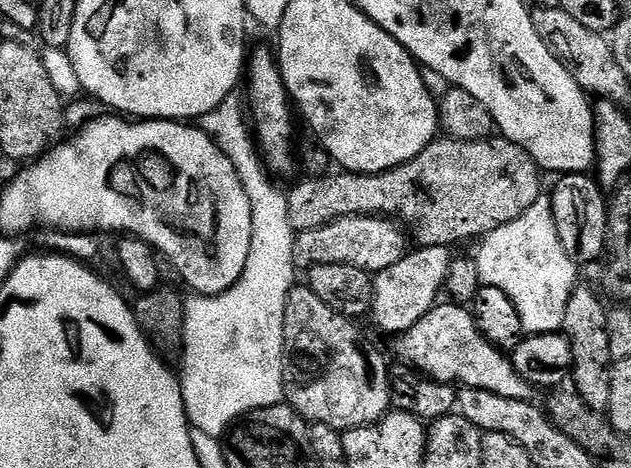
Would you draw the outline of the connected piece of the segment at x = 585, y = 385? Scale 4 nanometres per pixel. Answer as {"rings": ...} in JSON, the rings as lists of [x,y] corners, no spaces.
{"rings":[[[576,285],[573,296],[569,296],[569,304],[565,308],[565,320],[563,321],[563,330],[565,336],[571,342],[571,372],[570,381],[573,383],[575,393],[581,396],[581,400],[596,410],[598,414],[606,415],[609,408],[609,380],[611,379],[611,367],[613,359],[609,352],[609,332],[607,331],[607,311],[608,307],[603,306],[604,299],[600,291],[594,290],[591,286]]]}

